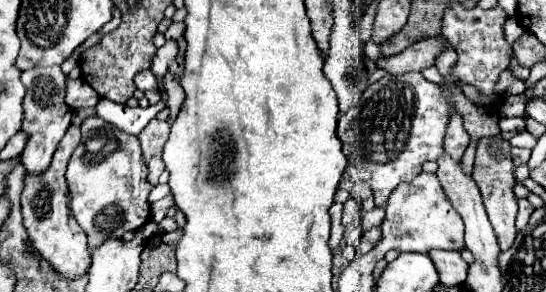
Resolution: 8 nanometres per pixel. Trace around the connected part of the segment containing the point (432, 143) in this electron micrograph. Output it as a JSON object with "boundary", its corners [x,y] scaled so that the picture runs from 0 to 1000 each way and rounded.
{"boundary":[[[769,247],[747,253],[707,253],[692,281],[678,288],[645,390],[623,397],[619,411],[619,473],[626,486],[626,514],[637,541],[637,589],[645,623],[670,616],[685,658],[689,705],[703,705],[711,671],[733,623],[747,623],[773,589],[773,562],[784,548],[799,548],[813,514],[813,418],[821,418],[821,356],[806,322],[806,295],[784,281]]]}

